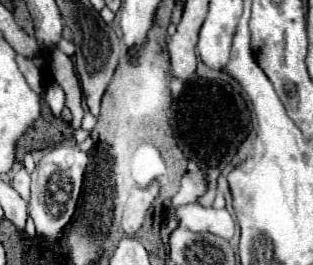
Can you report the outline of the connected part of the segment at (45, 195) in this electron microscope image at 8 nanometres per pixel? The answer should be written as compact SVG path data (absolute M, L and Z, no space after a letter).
M65 143L65 145L51 149L49 153L45 153L43 159L37 163L35 171L31 173L33 181L31 181L29 207L31 207L31 217L35 221L39 235L43 235L51 241L61 239L63 227L71 221L71 217L75 213L75 205L77 205L79 191L83 185L87 161L89 161L89 155L85 151L81 151L77 145Z

